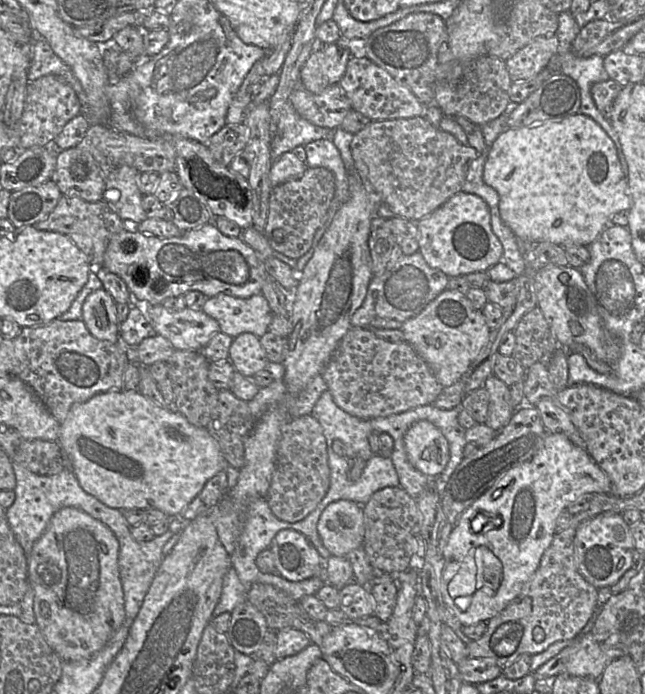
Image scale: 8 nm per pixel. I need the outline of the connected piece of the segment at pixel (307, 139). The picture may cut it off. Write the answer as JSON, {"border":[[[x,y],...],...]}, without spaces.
{"border":[[[288,99],[280,112],[277,130],[272,138],[272,163],[282,154],[292,152],[297,146],[328,138],[332,130],[316,126],[302,118]]]}

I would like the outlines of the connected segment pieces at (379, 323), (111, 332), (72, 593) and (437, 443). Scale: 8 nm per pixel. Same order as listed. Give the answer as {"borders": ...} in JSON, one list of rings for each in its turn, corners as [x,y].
{"borders":[[[[420,252],[404,255],[382,275],[371,278],[363,303],[351,316],[351,327],[400,329],[405,321],[418,315],[447,289],[448,280],[442,271],[431,268]]],[[[104,288],[87,296],[82,306],[82,319],[97,339],[112,343],[120,340],[116,303]]],[[[74,507],[54,513],[27,557],[28,581],[34,591],[36,624],[62,661],[93,657],[110,640],[125,619],[124,592],[118,566],[119,542],[102,522]]],[[[418,421],[407,430],[403,441],[407,459],[415,469],[428,478],[442,473],[449,461],[449,445],[435,425]]]]}

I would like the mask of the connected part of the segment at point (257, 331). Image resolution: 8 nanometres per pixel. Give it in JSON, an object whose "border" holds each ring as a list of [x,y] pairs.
{"border":[[[220,293],[209,297],[201,309],[217,320],[221,332],[232,338],[245,332],[260,338],[268,331],[273,318],[262,293],[246,299]]]}

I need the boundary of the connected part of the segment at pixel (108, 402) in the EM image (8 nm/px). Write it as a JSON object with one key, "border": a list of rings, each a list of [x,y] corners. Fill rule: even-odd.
{"border":[[[119,390],[100,393],[89,400],[75,403],[70,408],[65,421],[60,424],[59,444],[72,464],[72,471],[80,483],[81,487],[88,494],[93,495],[105,505],[119,510],[126,509],[158,509],[169,517],[180,515],[188,504],[199,494],[206,482],[219,473],[221,470],[227,471],[229,463],[224,458],[216,440],[211,436],[206,428],[195,426],[187,418],[170,409],[163,408],[151,399],[144,396],[140,391]]]}

